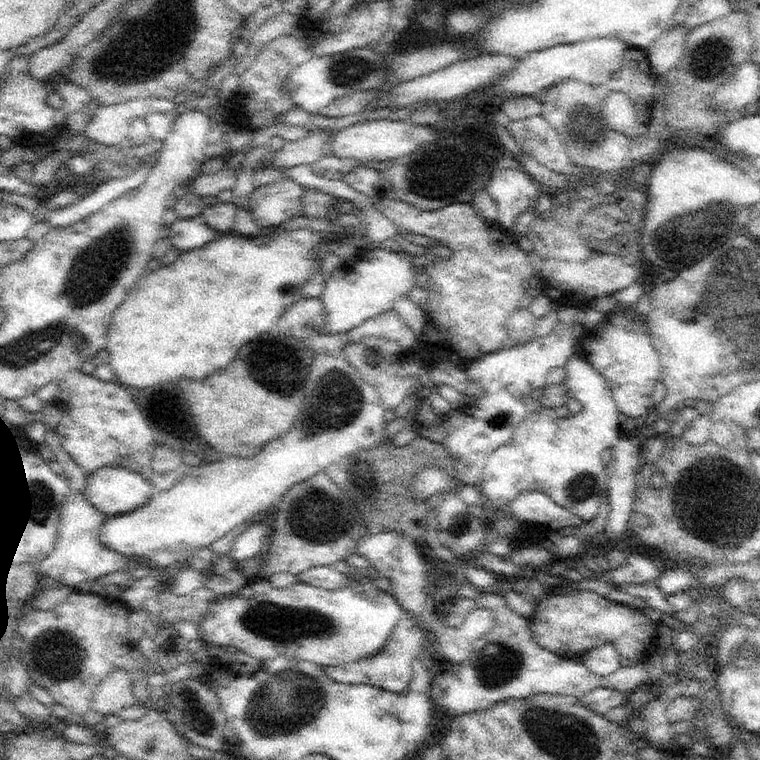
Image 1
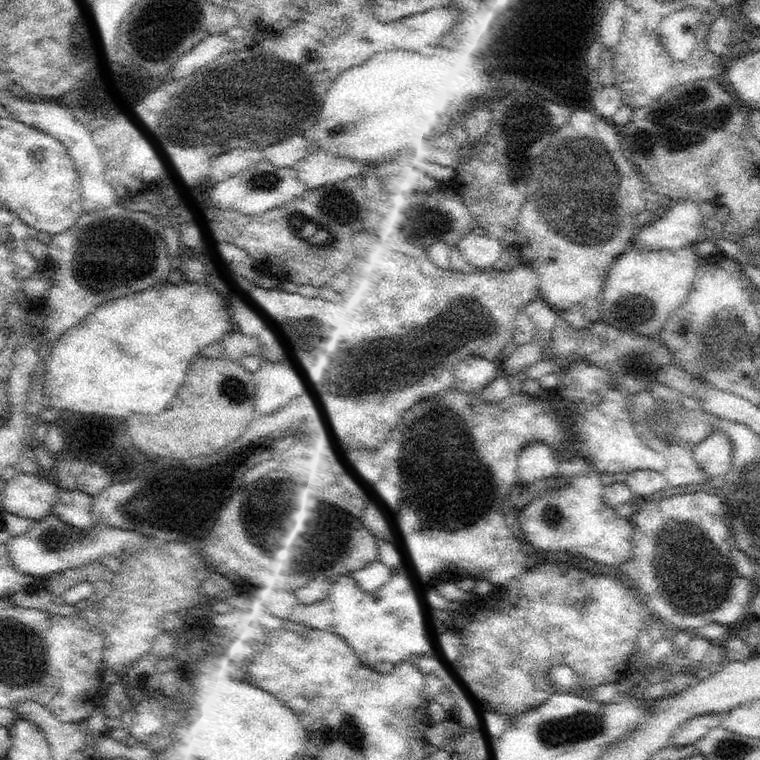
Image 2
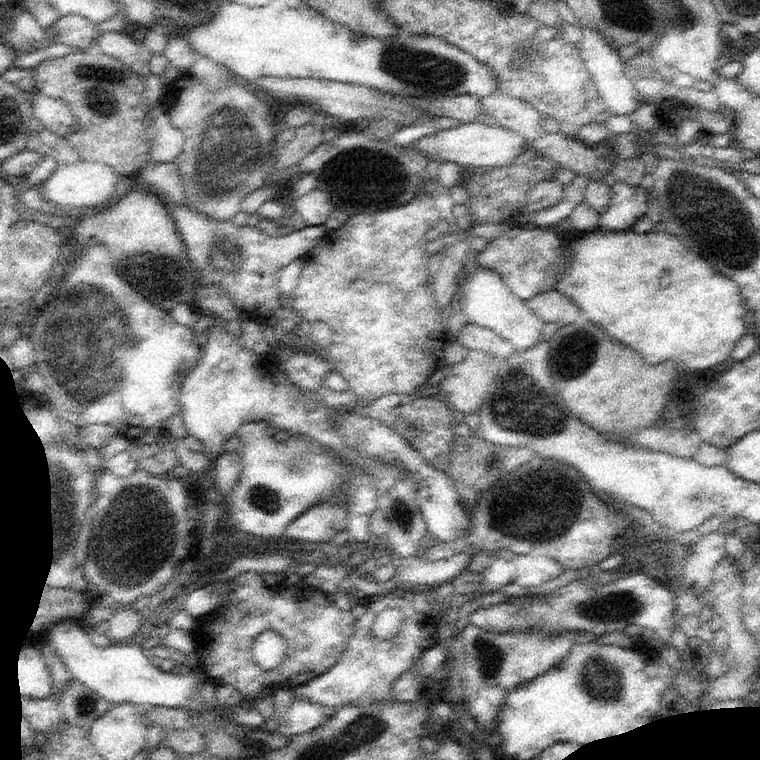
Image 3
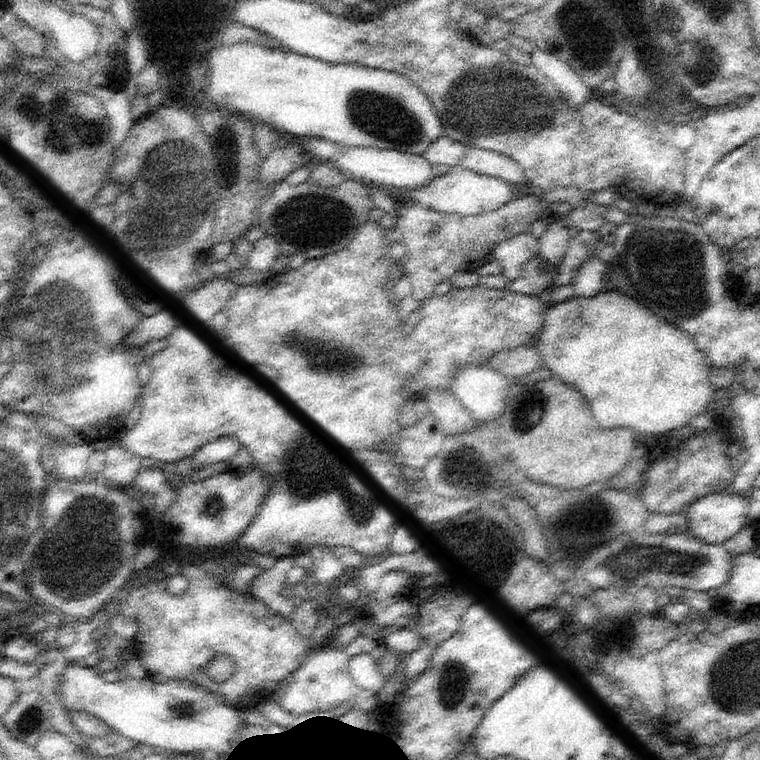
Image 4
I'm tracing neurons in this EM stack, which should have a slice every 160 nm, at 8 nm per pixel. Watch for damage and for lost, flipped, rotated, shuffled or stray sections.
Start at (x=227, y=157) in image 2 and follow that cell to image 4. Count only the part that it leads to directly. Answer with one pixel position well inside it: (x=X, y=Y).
(x=486, y=162)

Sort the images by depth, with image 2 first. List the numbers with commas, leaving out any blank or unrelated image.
2, 4, 3, 1

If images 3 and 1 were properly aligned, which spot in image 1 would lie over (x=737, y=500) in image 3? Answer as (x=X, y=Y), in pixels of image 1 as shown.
(x=127, y=532)

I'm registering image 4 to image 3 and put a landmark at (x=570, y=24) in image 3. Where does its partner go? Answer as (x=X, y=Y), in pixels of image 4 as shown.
(x=546, y=71)

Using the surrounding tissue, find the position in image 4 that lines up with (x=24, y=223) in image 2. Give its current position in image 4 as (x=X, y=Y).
(x=745, y=237)

